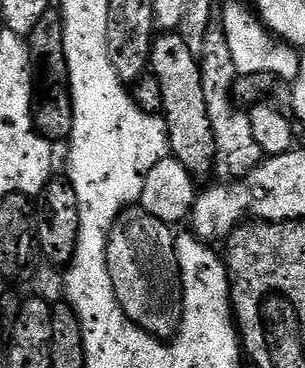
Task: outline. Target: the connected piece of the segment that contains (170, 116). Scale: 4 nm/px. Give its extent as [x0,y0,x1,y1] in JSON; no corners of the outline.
[151,33,216,177]

